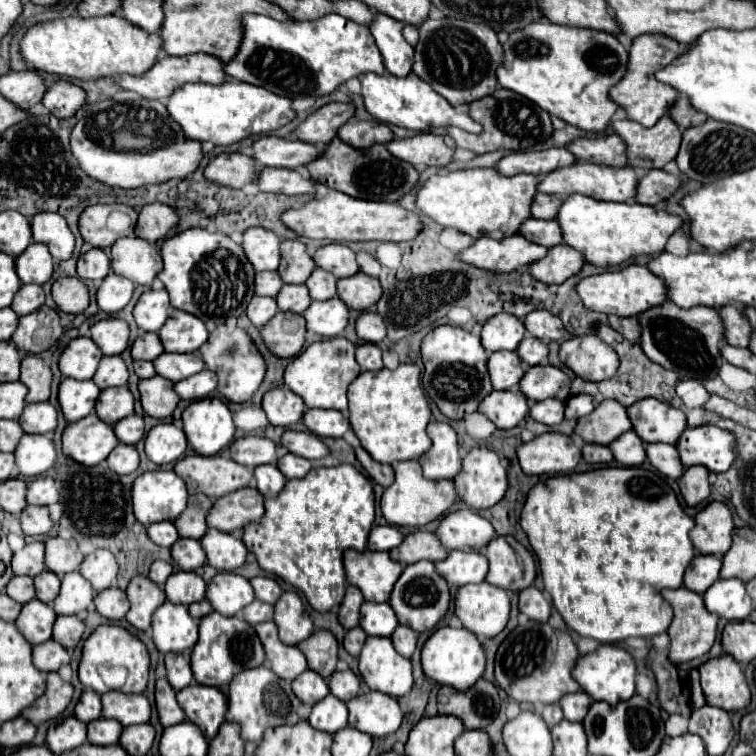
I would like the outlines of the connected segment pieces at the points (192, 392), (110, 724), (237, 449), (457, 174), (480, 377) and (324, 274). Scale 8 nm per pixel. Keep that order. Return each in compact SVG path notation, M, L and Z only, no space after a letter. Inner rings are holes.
M209 369L175 383L175 391L179 393L179 397L187 399L187 401L197 401L197 399L211 397L215 393L215 389L217 389L217 375Z
M95 719L93 723L89 723L89 733L87 733L87 741L93 745L115 745L119 743L123 725L117 723L115 719Z
M247 435L241 437L237 441L231 443L229 447L229 455L233 461L255 469L257 465L265 465L277 463L277 445L267 439L267 437L259 437L259 435Z
M461 169L461 171L439 171L429 177L417 189L415 205L417 209L443 227L453 227L473 239L489 235L501 239L505 235L515 235L517 227L531 217L529 199L537 193L535 175L513 175L503 177L493 169Z
M441 325L429 331L421 345L421 357L425 365L423 387L439 411L453 421L461 421L465 415L475 413L481 401L493 391L487 371L489 355L483 349L481 339L461 327Z
M317 267L311 273L311 277L305 281L305 285L307 285L309 295L311 295L313 301L333 299L335 297L335 283L337 283L337 279L329 271L325 271L321 267Z

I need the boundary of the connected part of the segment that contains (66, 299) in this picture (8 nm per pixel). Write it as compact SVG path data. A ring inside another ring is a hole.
M61 277L53 283L51 295L65 313L83 313L89 307L89 289L79 277Z

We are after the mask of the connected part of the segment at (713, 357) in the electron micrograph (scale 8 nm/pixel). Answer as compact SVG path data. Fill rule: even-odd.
M665 301L639 313L637 321L641 327L639 345L651 361L691 379L709 379L717 375L717 369L723 363L723 357L719 353L719 347L723 343L721 317L717 315L717 309L705 305L683 309L671 301Z

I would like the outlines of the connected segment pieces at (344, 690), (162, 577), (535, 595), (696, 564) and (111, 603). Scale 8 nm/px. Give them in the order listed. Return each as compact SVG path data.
M351 669L335 671L335 675L329 681L329 689L337 699L349 701L359 693L359 677Z
M155 561L155 563L151 565L149 579L151 579L153 583L157 583L159 587L163 587L165 581L167 581L167 577L169 577L171 573L173 573L173 567L171 567L167 561Z
M527 587L525 591L519 593L519 609L529 619L539 623L545 623L551 615L551 605L537 587Z
M697 555L685 571L685 587L703 595L717 579L721 571L721 559L715 555Z
M111 587L107 591L99 591L97 597L95 597L95 607L97 611L111 619L111 621L119 621L127 615L129 611L129 599L125 595L125 591L117 589L117 587Z

